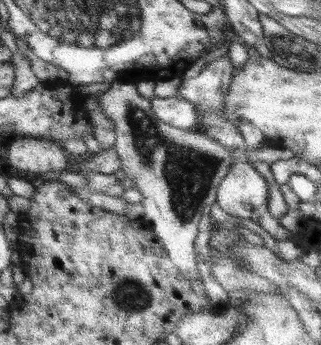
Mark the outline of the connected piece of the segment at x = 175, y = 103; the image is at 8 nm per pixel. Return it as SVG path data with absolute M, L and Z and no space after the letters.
M174 97L154 98L151 105L160 121L177 129L195 130L198 125L199 111L190 101Z

